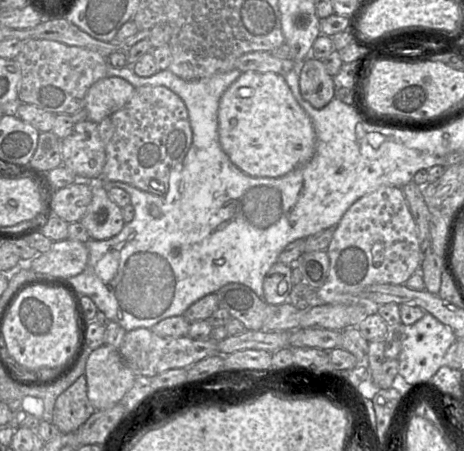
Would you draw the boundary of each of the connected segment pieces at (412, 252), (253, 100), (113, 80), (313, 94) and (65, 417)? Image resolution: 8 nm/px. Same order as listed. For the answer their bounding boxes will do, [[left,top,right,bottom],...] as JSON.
[[317,186,422,304],[218,72,314,177],[84,76,135,123],[298,56,335,109],[52,374,95,433]]

